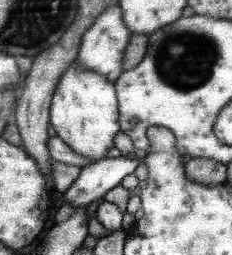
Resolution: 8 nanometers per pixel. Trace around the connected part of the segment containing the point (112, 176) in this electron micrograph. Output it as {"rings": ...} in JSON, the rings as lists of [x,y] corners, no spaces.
{"rings":[[[117,154],[84,166],[64,192],[65,202],[74,208],[88,208],[94,200],[104,200],[104,195],[120,185],[124,176],[132,174],[141,161]]]}

